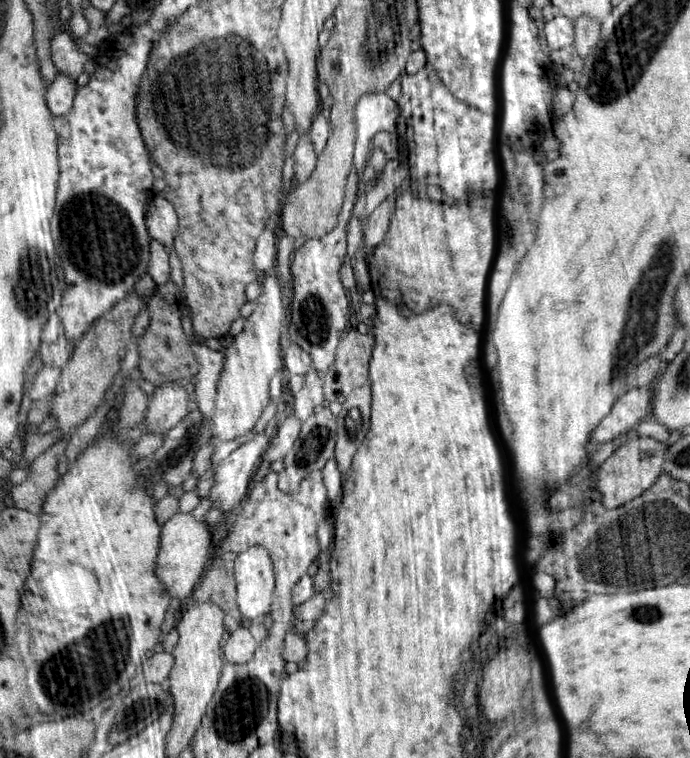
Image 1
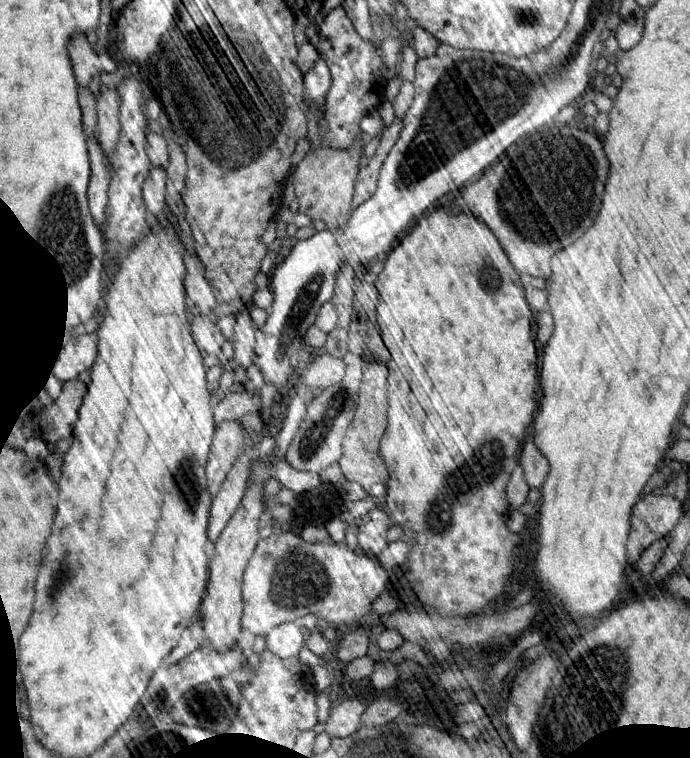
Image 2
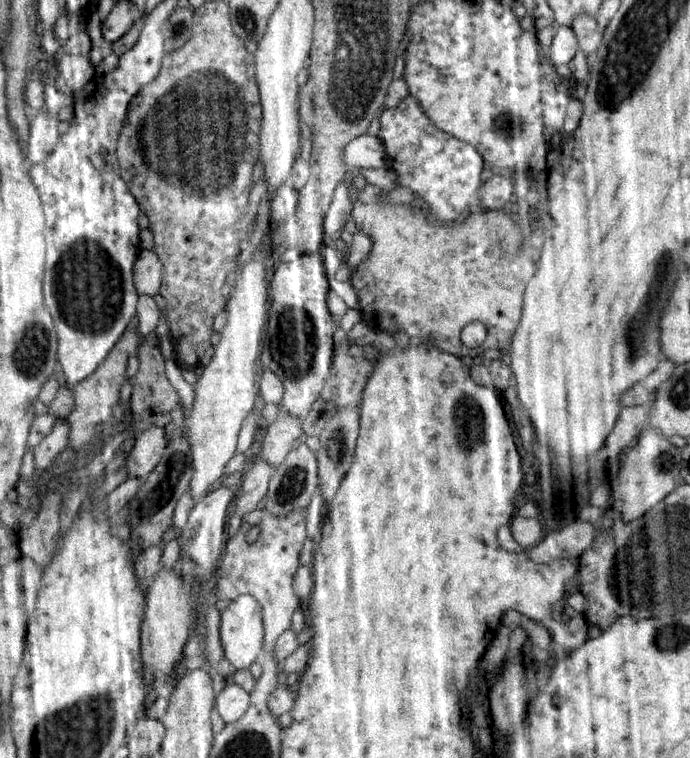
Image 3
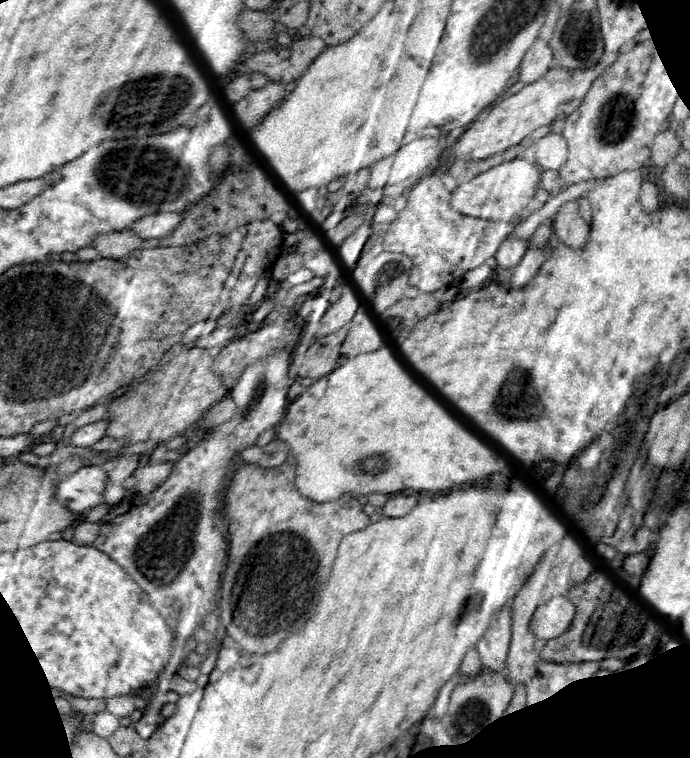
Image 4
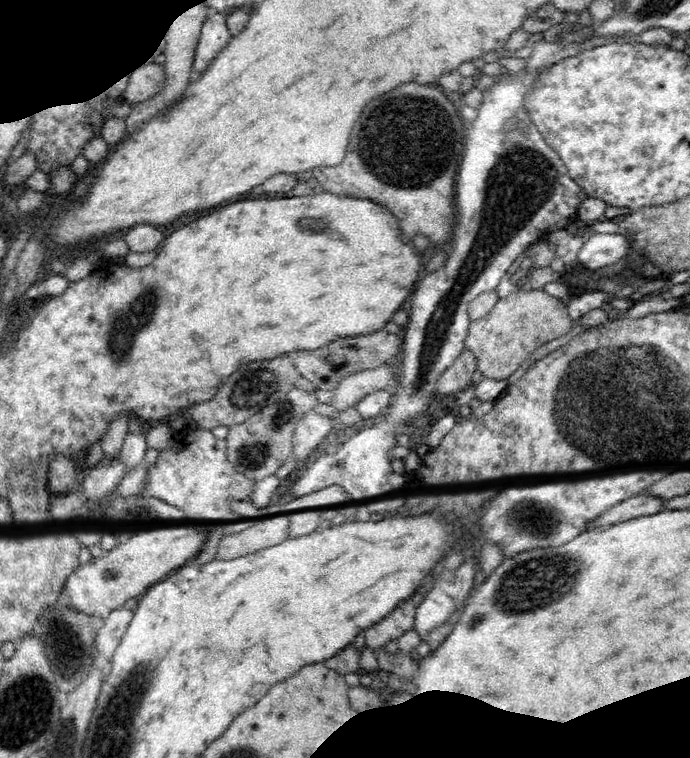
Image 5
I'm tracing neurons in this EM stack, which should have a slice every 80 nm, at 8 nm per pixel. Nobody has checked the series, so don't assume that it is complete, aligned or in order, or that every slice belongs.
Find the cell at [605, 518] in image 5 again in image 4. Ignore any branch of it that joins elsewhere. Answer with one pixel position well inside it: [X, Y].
[7, 197]

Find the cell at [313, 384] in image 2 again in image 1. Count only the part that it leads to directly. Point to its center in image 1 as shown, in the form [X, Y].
[280, 444]

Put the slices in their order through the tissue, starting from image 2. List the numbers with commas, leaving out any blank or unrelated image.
2, 5, 4, 1, 3

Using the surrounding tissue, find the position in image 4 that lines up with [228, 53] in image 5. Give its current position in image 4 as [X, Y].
[480, 641]

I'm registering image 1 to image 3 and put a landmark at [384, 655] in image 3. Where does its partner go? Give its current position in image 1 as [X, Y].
[385, 623]

